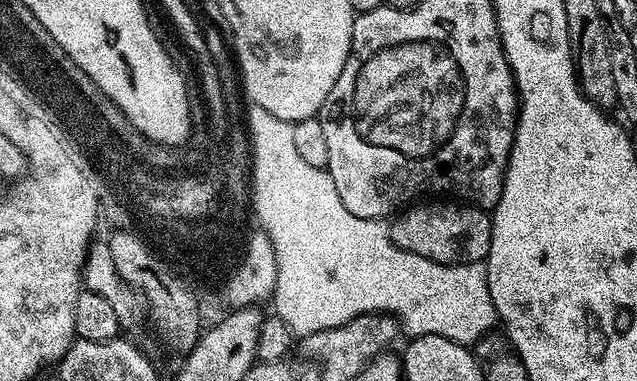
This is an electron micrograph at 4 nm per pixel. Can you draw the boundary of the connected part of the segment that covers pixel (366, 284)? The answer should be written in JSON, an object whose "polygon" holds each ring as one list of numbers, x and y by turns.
{"polygon":[[250,104,247,109,247,132,250,138,251,156,253,161,252,174,259,177,258,194,253,202,253,213,261,224,262,232,269,235,273,243,273,251,277,255,277,283,273,294,275,301,274,316,280,317,286,325,291,328,292,334,296,338,302,339,313,335,322,329,329,327,341,327,347,325,353,319,357,319,362,313,389,313,399,322,402,332,411,337,420,337,421,335,441,335,445,339,460,341,465,346,470,346,471,341,479,341,491,328,496,328,497,318,493,299,489,295,489,279,487,278,487,267,482,261,469,263,468,265,442,265,433,263,433,259,425,259,421,255,413,255,409,251,401,251,391,238,390,228,382,220,361,219,349,211,345,211,345,203,341,203,341,195,337,193,337,187,334,186,333,179,327,173,326,169,309,166,305,159,297,152,294,146,293,123,279,119,275,115,270,115,260,105]]}

